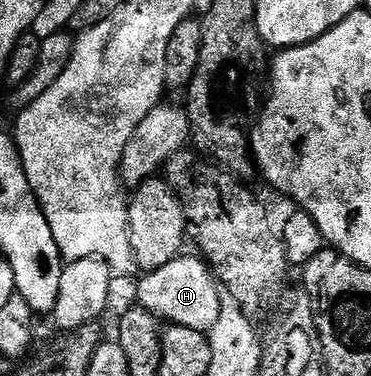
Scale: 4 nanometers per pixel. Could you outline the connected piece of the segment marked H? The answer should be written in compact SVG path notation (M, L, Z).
M179 256L160 268L141 275L137 305L152 312L166 324L209 332L222 311L223 295L211 269L201 257Z

